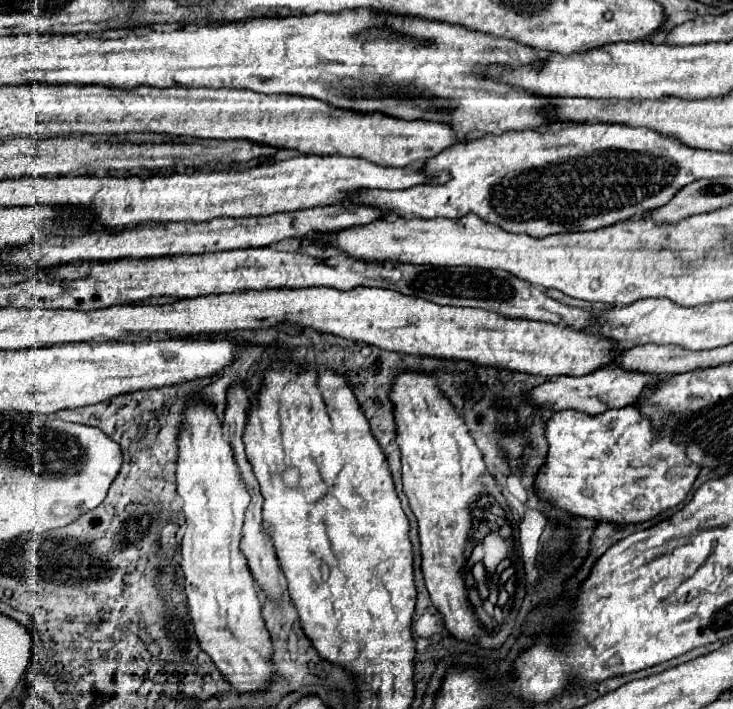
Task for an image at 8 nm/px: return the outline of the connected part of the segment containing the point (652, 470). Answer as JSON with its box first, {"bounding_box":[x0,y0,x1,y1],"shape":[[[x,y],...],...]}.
{"bounding_box":[535,406,699,526],"shape":[[[633,406],[607,410],[599,416],[587,416],[575,410],[555,412],[545,426],[545,440],[549,450],[545,464],[535,476],[537,496],[571,516],[591,518],[595,522],[625,526],[653,520],[661,512],[683,502],[699,474],[699,466],[687,460],[685,448],[665,438],[655,440],[649,420],[645,420]]]}

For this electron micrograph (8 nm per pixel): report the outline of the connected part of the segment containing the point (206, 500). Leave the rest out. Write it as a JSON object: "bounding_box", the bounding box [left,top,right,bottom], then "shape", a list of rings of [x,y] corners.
{"bounding_box":[177,398,275,692],"shape":[[[197,398],[187,408],[185,426],[179,434],[179,458],[177,458],[177,494],[183,498],[185,512],[185,534],[181,540],[181,570],[185,576],[185,596],[189,606],[189,616],[199,638],[199,646],[213,658],[219,672],[227,682],[233,684],[237,692],[257,692],[265,690],[271,682],[275,668],[271,664],[271,636],[265,628],[261,616],[261,604],[257,598],[257,588],[253,574],[247,566],[245,554],[241,552],[243,518],[251,502],[249,492],[241,480],[239,468],[233,458],[233,450],[223,436],[223,426],[215,416],[213,408],[201,404]]]}

